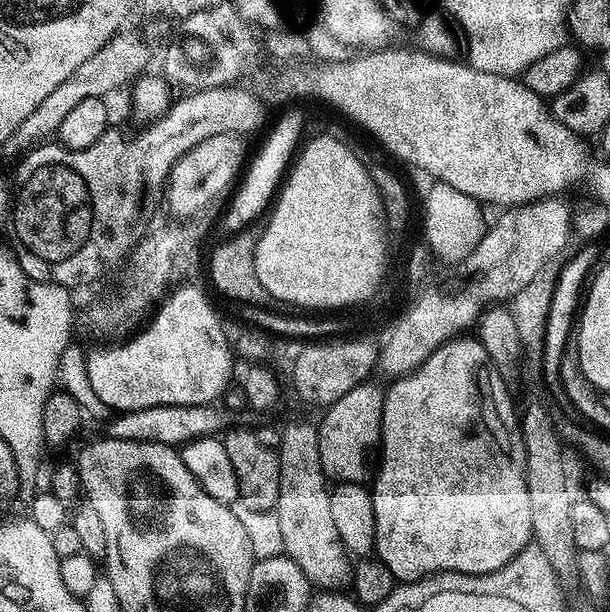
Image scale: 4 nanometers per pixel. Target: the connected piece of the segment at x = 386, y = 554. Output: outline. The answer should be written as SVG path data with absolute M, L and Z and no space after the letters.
M456 337L450 339L445 345L441 345L437 350L429 356L429 358L423 362L423 364L417 368L416 371L411 372L410 375L405 375L394 380L395 383L390 388L386 388L383 396L383 438L381 440L381 455L383 451L383 460L378 460L377 474L374 476L373 484L370 488L372 503L373 503L373 515L376 517L376 535L374 554L380 559L383 564L389 569L389 573L393 573L393 577L399 583L415 583L419 579L426 579L429 575L437 575L445 571L456 571L462 575L488 575L493 573L497 569L501 569L505 565L509 565L509 561L513 561L520 555L524 549L527 548L527 544L532 542L531 530L533 529L533 520L531 520L531 514L529 510L529 489L527 488L527 466L525 465L525 449L523 448L523 432L521 430L521 419L517 414L515 416L515 407L511 404L511 395L509 392L508 384L504 383L503 379L499 376L499 370L491 363L489 353L485 353L485 349L475 337Z

